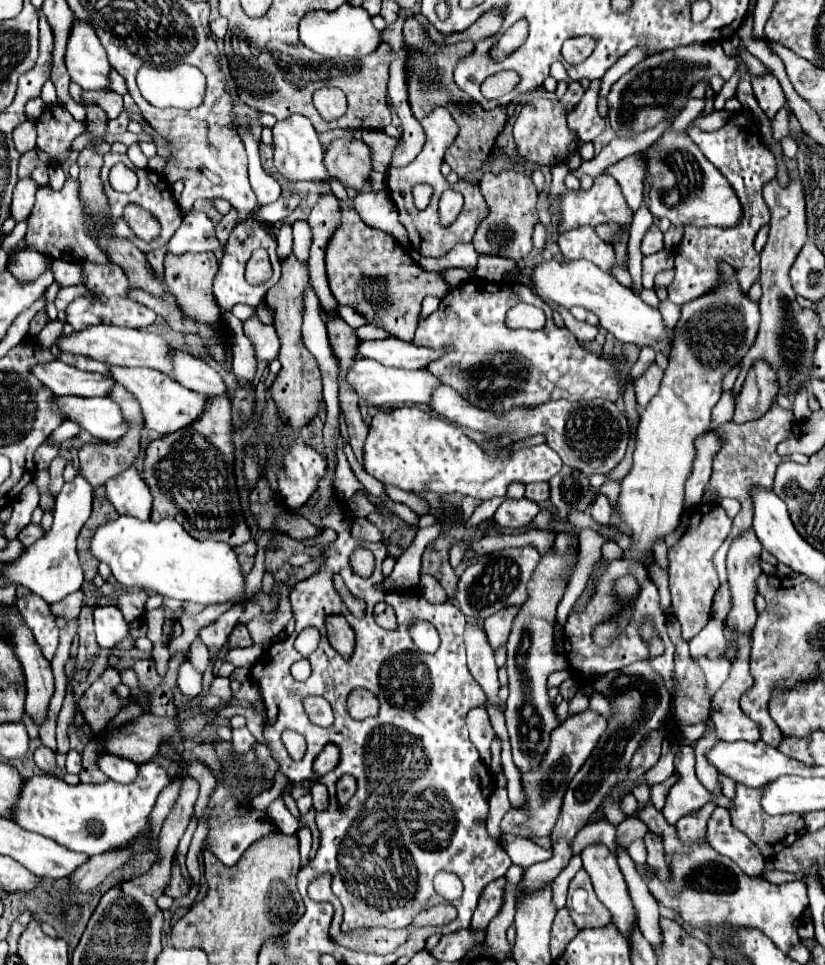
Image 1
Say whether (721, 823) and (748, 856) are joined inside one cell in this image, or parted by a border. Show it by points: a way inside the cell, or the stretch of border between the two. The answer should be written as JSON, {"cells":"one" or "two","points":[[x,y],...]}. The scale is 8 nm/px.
{"cells":"one","points":[[734,839]]}

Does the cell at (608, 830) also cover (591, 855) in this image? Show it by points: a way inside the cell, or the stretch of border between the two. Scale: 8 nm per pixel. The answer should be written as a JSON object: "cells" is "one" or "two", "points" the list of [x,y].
{"cells":"two","points":[[580,855],[586,846],[599,841],[606,844],[615,853]]}

